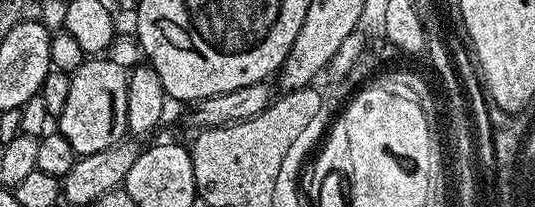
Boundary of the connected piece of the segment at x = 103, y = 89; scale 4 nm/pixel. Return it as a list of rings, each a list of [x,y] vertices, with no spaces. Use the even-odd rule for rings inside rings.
[[[107,58],[84,59],[82,66],[70,73],[69,99],[65,102],[65,110],[57,117],[57,130],[67,139],[69,146],[73,146],[76,157],[97,154],[97,150],[118,144],[128,135],[129,72],[117,61],[103,59]]]

